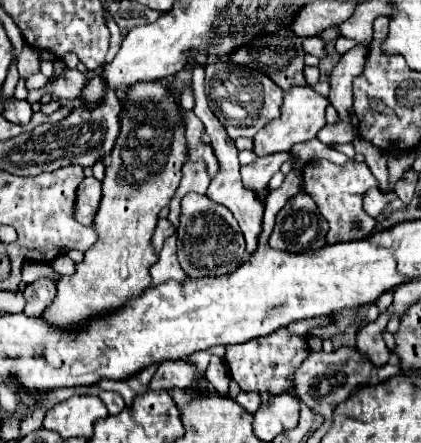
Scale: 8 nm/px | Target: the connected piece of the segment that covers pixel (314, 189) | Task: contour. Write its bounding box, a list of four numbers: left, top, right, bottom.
[303,160,379,244]

